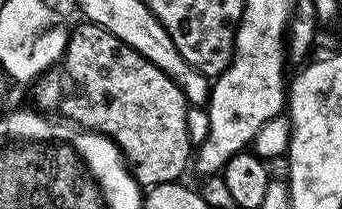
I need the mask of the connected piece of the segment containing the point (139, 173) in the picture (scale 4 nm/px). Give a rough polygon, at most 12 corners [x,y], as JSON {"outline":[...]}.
{"outline":[[99,25],[70,34],[33,104],[121,150],[139,186],[191,164],[188,102]]}

